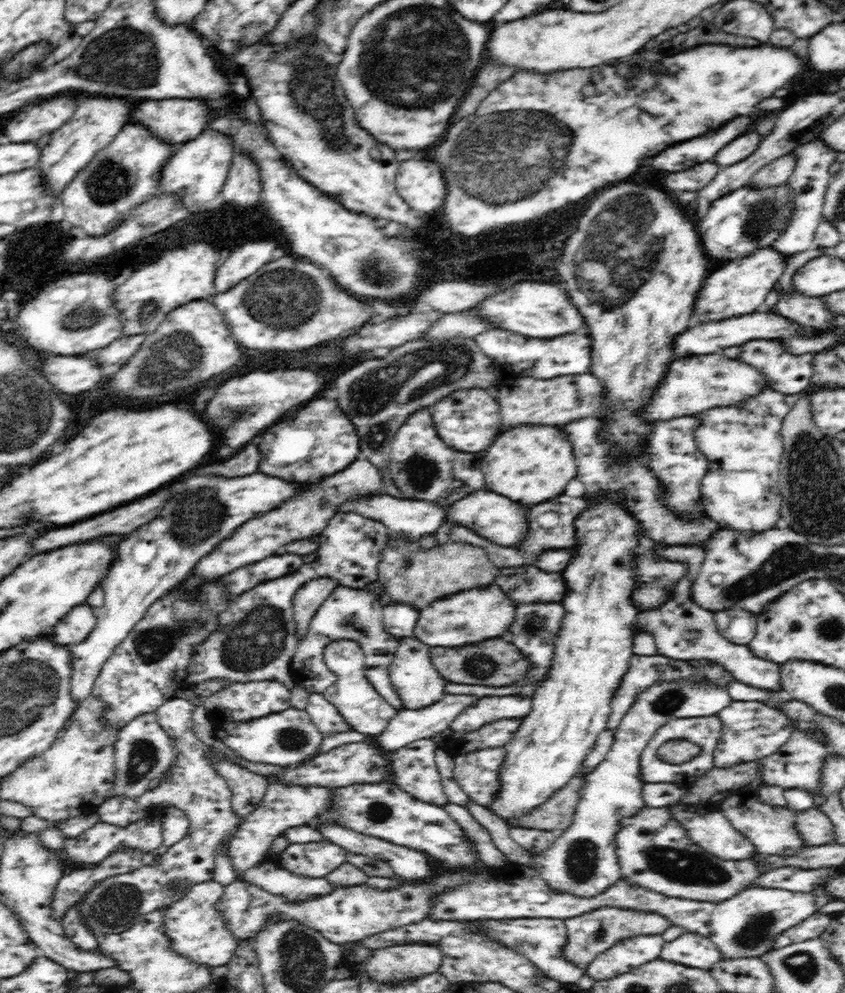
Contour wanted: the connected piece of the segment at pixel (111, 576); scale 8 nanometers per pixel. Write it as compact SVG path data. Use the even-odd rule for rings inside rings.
M262 472L242 478L192 476L170 496L154 520L127 533L117 546L116 560L99 582L105 593L104 604L93 610L96 626L84 642L68 647L72 669L71 697L78 706L91 694L103 664L136 623L144 618L151 604L180 584L206 554L218 548L222 540L230 538L244 522L290 501L303 490L303 486Z

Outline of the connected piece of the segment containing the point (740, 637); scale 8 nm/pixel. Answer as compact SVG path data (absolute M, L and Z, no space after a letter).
M742 608L714 612L719 633L734 644L748 644L756 634L756 616Z

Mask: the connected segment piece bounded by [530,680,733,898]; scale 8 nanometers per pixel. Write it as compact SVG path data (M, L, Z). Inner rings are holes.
M669 680L657 682L641 693L624 715L621 723L613 730L614 742L606 753L605 759L592 769L592 772L586 774L585 784L580 790L580 800L575 808L572 824L558 834L550 848L533 853L530 868L538 870L540 878L545 880L545 883L556 892L565 892L580 898L591 898L608 890L612 884L616 884L616 881L621 878L621 870L617 857L615 834L624 817L633 815L645 807L641 795L645 783L640 776L639 758L641 752L647 747L656 731L664 724L668 724L669 720L714 716L733 702L727 688L712 683L712 681Z

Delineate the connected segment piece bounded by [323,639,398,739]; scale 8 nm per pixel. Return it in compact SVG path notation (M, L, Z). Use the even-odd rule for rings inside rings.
M335 640L324 649L323 659L325 665L336 673L336 682L324 690L324 698L338 709L351 730L365 734L369 739L384 732L398 710L388 704L367 679L364 672L366 656L362 647L353 640Z

